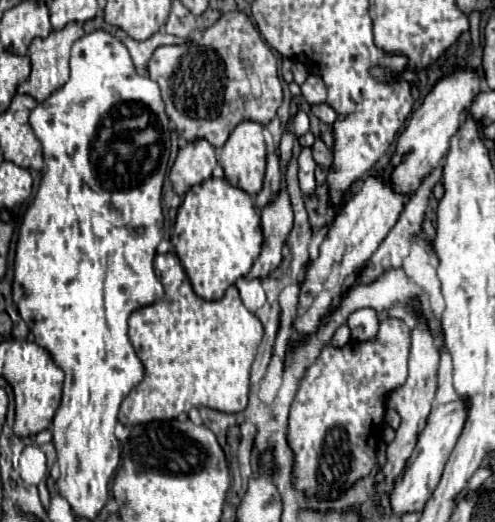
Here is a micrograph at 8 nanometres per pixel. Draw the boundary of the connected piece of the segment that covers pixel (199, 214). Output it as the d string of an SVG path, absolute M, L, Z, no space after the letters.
M211 177L185 193L175 219L171 243L193 291L207 301L221 299L229 285L249 273L261 251L263 235L259 211L255 209L251 195L239 187L231 187L225 179Z

